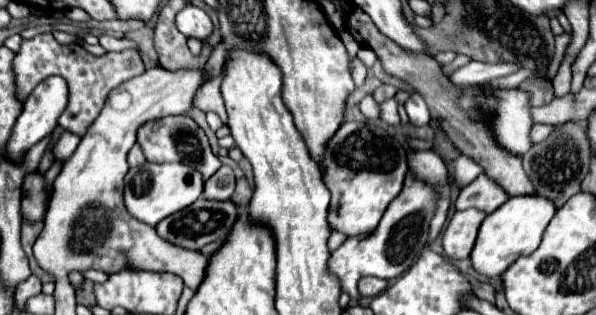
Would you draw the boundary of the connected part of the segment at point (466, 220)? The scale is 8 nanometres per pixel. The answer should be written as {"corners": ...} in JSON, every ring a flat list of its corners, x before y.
{"corners":[[465,209,465,211,457,211,451,217,451,221,443,233,445,257,449,257,449,259,467,259,469,257,477,231,479,231,479,225,485,219,485,215,487,213,477,211,477,209]]}

